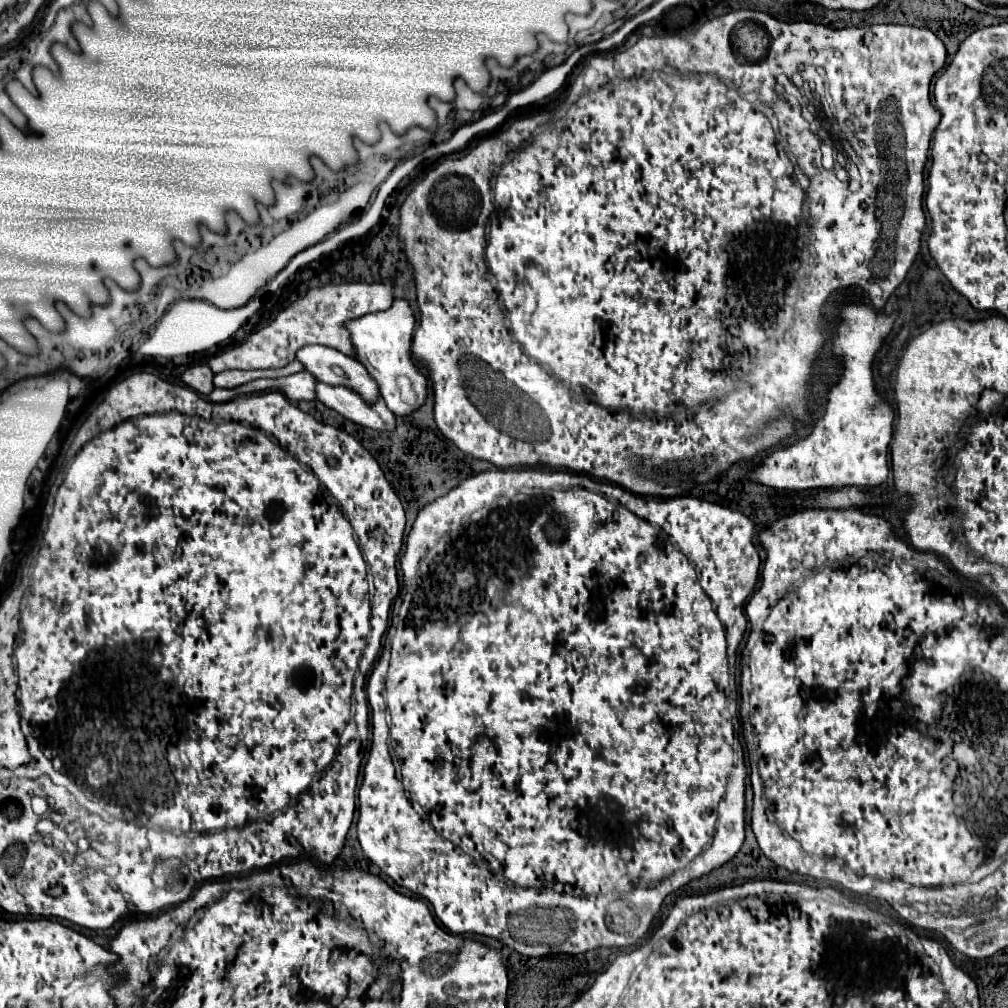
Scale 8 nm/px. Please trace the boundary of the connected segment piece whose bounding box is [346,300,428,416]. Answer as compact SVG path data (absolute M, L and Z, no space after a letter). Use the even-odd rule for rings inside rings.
M394 300L392 308L388 308L386 312L376 312L376 314L366 314L362 318L356 318L352 322L348 322L348 330L350 330L350 338L354 342L356 348L356 358L358 362L362 362L366 366L366 370L376 378L378 386L380 386L380 394L384 398L384 402L388 404L388 408L396 414L396 416L408 416L412 414L412 408L408 404L402 402L400 398L400 390L398 390L398 376L408 376L412 380L412 388L418 394L418 404L422 404L428 396L428 378L422 374L422 370L414 364L412 358L412 334L414 334L414 312L410 308L410 304L406 300Z

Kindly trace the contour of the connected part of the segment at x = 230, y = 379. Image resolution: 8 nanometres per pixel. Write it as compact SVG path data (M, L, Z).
M294 360L294 364L284 366L284 368L268 368L268 370L224 370L220 374L214 376L214 386L216 388L236 388L242 386L246 382L258 380L258 378L280 378L280 376L288 376L288 374L296 374L302 372L304 366Z

